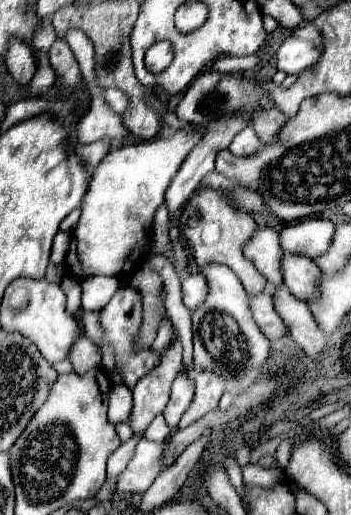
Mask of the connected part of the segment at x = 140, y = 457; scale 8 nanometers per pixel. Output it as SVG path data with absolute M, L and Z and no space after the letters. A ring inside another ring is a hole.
M140 438L126 470L116 478L114 494L146 492L148 486L158 476L158 472L166 468L166 462L162 460L162 452L164 452L164 444L156 444L156 442L148 442L146 438Z

